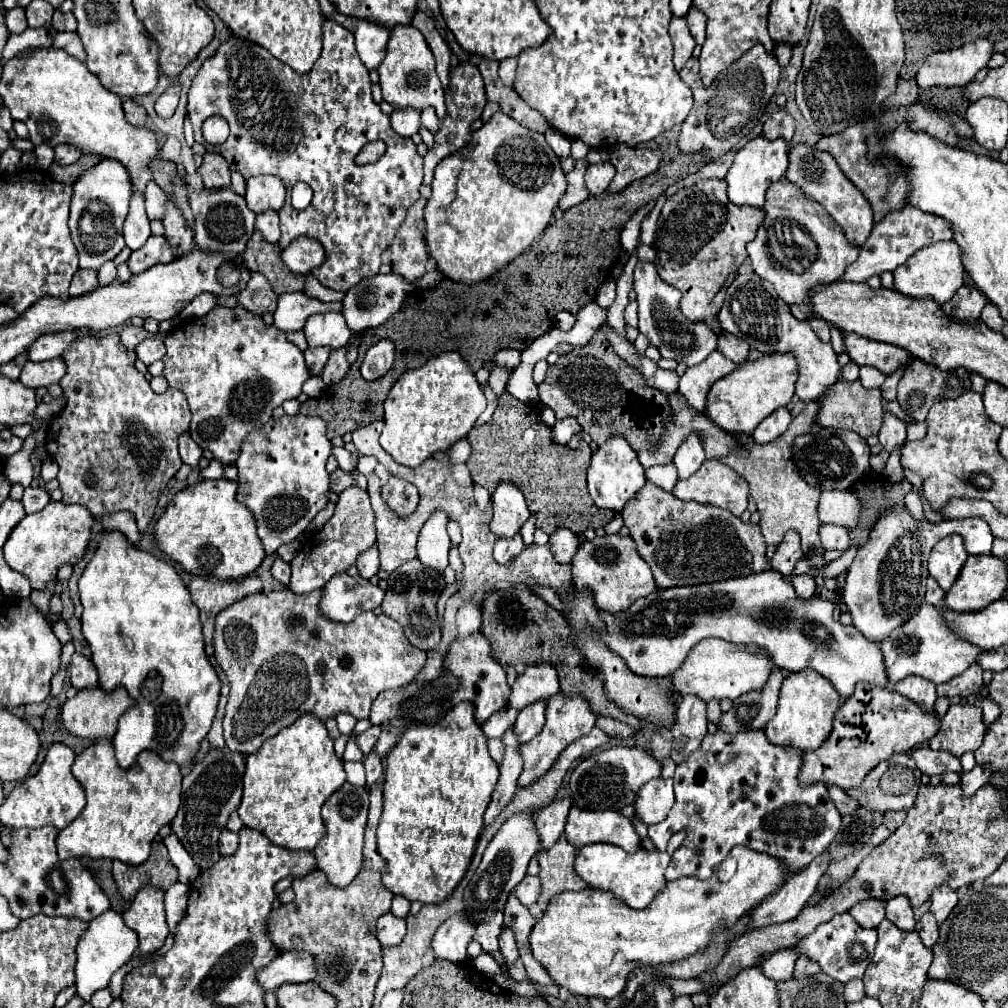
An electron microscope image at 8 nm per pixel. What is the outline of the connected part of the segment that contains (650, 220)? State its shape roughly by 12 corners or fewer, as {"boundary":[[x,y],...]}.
{"boundary":[[661,195],[640,225],[640,243],[654,241],[666,195]]}

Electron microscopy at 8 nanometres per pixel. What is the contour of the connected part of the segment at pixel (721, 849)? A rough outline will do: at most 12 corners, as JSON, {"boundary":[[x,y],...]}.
{"boundary":[[764,731],[706,735],[648,837],[686,831],[666,879],[736,845],[798,871],[840,813]]}

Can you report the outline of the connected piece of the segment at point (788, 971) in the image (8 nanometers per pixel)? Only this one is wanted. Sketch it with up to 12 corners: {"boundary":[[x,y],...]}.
{"boundary":[[792,949],[774,953],[762,963],[768,979],[780,983],[792,977]]}

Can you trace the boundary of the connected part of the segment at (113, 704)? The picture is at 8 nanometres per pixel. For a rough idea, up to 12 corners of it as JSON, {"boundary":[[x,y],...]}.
{"boundary":[[124,687],[82,689],[62,723],[82,739],[112,739],[132,699]]}

